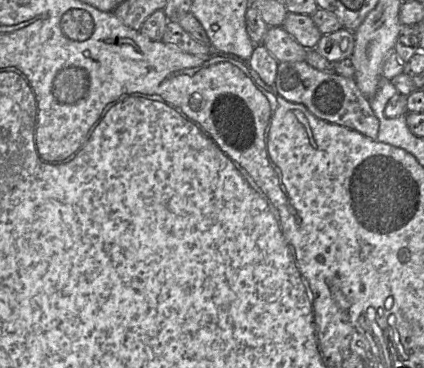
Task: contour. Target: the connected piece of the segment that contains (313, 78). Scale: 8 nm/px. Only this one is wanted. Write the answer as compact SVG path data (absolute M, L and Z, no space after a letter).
M305 61L281 62L277 67L273 87L285 100L302 104L317 118L377 140L379 121L370 107L370 100L361 93L354 78L322 72L309 66Z

